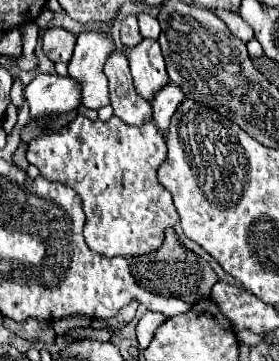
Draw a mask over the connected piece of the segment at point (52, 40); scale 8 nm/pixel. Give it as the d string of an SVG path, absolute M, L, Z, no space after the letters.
M50 27L44 33L42 49L44 49L44 55L48 59L52 59L54 63L56 61L68 63L70 55L72 55L72 49L74 49L74 43L76 43L76 35L72 35L70 31L60 29L60 27Z

